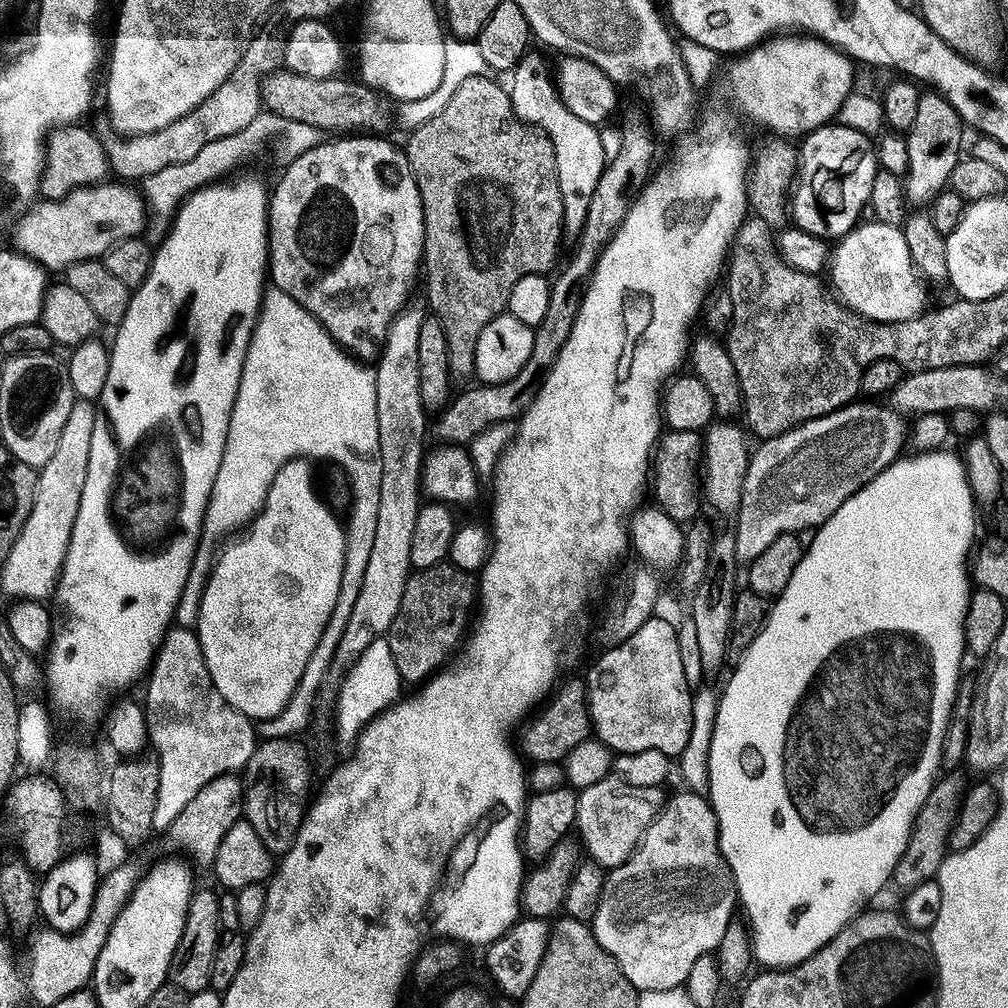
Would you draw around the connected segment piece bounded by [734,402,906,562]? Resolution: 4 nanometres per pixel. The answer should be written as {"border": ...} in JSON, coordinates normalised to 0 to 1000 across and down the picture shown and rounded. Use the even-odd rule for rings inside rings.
{"border":[[[846,399],[840,401],[837,405],[827,407],[818,413],[813,413],[807,417],[801,417],[798,421],[792,422],[791,425],[785,425],[782,429],[777,429],[774,433],[763,433],[755,436],[754,440],[749,441],[748,447],[742,454],[742,465],[740,466],[740,474],[736,482],[736,494],[734,495],[734,505],[730,507],[728,519],[730,519],[730,528],[728,527],[728,549],[737,558],[744,558],[748,554],[752,554],[752,550],[756,550],[756,546],[760,546],[760,542],[764,542],[764,538],[768,538],[768,534],[772,534],[776,530],[792,529],[794,526],[801,524],[813,524],[813,521],[821,517],[827,510],[827,506],[831,506],[831,502],[835,502],[835,498],[839,498],[839,494],[843,494],[855,482],[862,480],[872,468],[879,466],[885,461],[889,455],[894,451],[895,445],[893,443],[899,440],[899,419],[898,414],[890,409],[884,403],[871,401],[873,399],[857,399],[861,401],[853,401],[854,399]]]}

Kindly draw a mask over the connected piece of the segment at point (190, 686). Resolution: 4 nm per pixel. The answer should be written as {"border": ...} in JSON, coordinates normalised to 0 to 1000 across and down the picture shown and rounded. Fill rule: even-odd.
{"border":[[[178,621],[168,622],[163,628],[163,636],[159,639],[158,646],[155,647],[154,656],[149,664],[151,676],[147,679],[147,698],[145,696],[145,706],[149,711],[149,722],[152,727],[159,729],[159,775],[157,776],[157,798],[153,800],[152,822],[166,823],[169,815],[181,808],[185,796],[200,784],[213,772],[213,770],[224,770],[237,767],[246,759],[248,748],[252,748],[256,737],[256,726],[252,723],[251,715],[247,714],[212,681],[208,673],[208,665],[204,665],[204,657],[200,649],[198,632],[189,623]]]}

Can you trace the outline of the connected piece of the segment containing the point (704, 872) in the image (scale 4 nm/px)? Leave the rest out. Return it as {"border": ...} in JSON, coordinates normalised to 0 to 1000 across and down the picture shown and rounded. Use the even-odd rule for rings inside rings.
{"border":[[[684,784],[676,785],[669,787],[668,790],[666,788],[660,793],[655,806],[645,815],[644,821],[640,823],[639,829],[636,830],[631,842],[621,851],[619,857],[606,862],[600,868],[599,882],[595,888],[595,893],[591,896],[591,906],[587,908],[585,914],[589,931],[593,931],[597,942],[601,942],[601,946],[605,946],[609,950],[609,954],[613,954],[617,966],[621,966],[623,973],[635,984],[665,982],[666,980],[676,979],[683,971],[685,958],[688,958],[688,954],[692,954],[692,950],[710,944],[713,936],[716,935],[716,929],[720,925],[721,917],[728,910],[728,904],[726,904],[726,897],[728,901],[726,864],[714,845],[714,820],[710,818],[710,809],[706,799],[692,787]]]}

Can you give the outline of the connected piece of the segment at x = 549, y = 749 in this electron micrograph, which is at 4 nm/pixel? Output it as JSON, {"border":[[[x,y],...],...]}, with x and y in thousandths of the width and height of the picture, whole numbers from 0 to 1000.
{"border":[[[557,674],[551,686],[543,691],[539,701],[524,716],[520,727],[516,730],[516,738],[514,734],[515,745],[525,755],[533,758],[538,756],[557,757],[563,751],[565,744],[569,744],[569,740],[573,740],[573,736],[584,733],[588,729],[587,709],[583,707],[583,685],[580,676],[578,674]]]}

